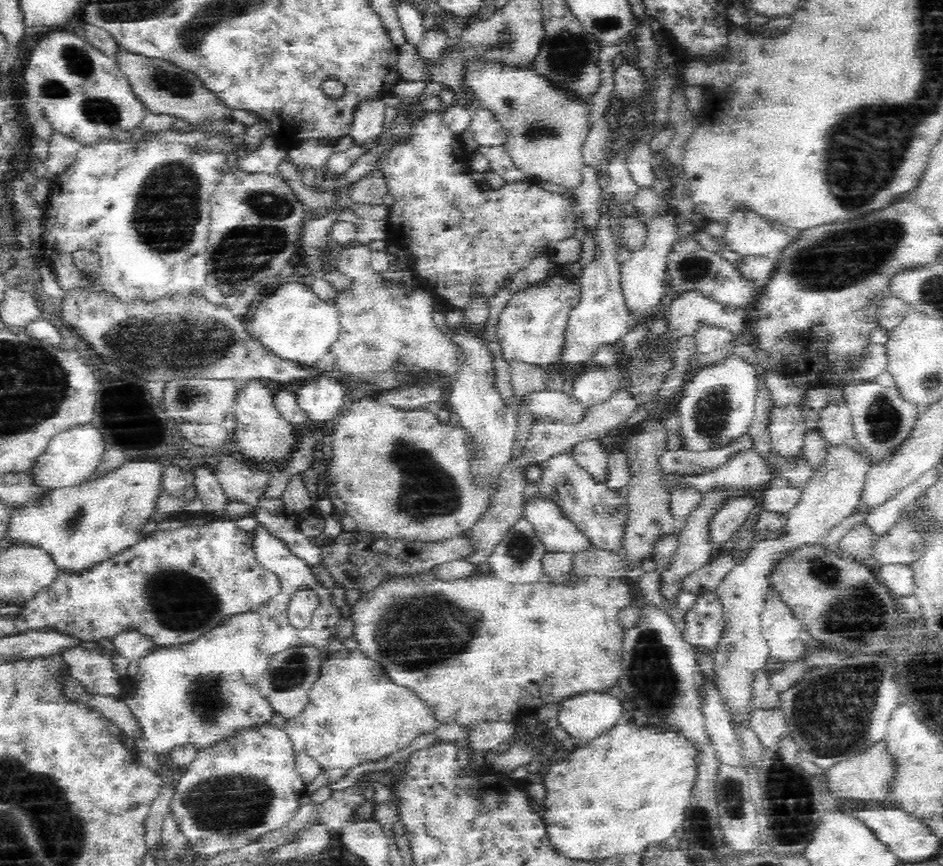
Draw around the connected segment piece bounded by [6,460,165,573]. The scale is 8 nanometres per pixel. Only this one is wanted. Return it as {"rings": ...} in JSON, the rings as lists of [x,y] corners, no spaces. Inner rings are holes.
{"rings":[[[127,461],[110,472],[104,474],[94,472],[92,478],[83,484],[47,490],[44,495],[14,508],[6,537],[8,540],[32,544],[47,550],[59,571],[82,573],[93,565],[109,560],[123,550],[133,547],[140,540],[142,528],[154,514],[156,501],[164,491],[162,489],[164,469],[164,465],[160,462]]]}

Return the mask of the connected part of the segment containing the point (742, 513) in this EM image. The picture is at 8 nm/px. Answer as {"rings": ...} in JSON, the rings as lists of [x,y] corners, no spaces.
{"rings":[[[738,496],[727,500],[710,521],[710,536],[715,545],[720,545],[738,530],[758,506],[754,496]]]}

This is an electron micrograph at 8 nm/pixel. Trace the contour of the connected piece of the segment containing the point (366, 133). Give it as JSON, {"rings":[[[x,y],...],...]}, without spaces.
{"rings":[[[382,99],[361,102],[355,110],[349,134],[354,139],[354,143],[366,148],[378,146],[382,126],[389,114],[389,109]]]}

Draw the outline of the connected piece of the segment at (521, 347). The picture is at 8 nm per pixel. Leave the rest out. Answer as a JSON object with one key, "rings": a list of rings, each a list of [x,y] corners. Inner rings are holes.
{"rings":[[[555,263],[554,270],[552,270],[552,274],[548,276],[548,280],[546,280],[544,284],[540,284],[540,286],[530,286],[530,288],[526,288],[524,292],[522,292],[522,290],[520,290],[520,292],[516,292],[516,294],[508,298],[508,302],[506,302],[506,307],[504,308],[504,310],[500,310],[500,314],[498,314],[498,320],[496,320],[496,332],[494,332],[494,337],[496,337],[496,343],[500,345],[500,355],[502,355],[502,359],[504,359],[506,363],[510,364],[511,362],[526,362],[528,364],[538,365],[538,367],[546,367],[547,365],[552,364],[552,362],[556,362],[556,360],[560,358],[560,350],[562,350],[562,346],[564,346],[564,332],[566,332],[566,322],[568,322],[568,316],[570,316],[570,310],[572,310],[572,308],[574,308],[574,306],[578,304],[578,300],[580,300],[581,284],[578,283],[578,280],[574,280],[574,282],[570,282],[570,280],[566,280],[566,278],[564,278],[564,276],[562,275],[561,268],[558,268],[558,266],[563,266],[563,265],[557,265]]]}

